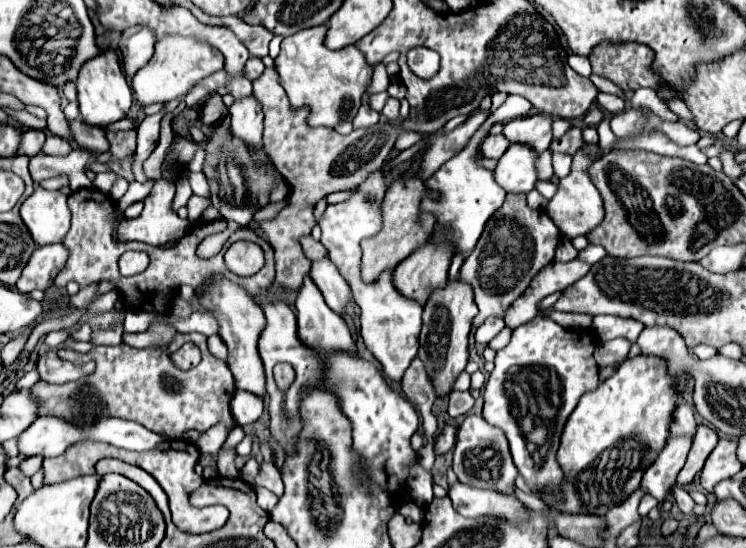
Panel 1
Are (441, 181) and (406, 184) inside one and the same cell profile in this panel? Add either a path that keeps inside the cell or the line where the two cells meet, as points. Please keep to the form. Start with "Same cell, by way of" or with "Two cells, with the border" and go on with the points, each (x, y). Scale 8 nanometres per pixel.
Two cells, with the border (424, 180), (425, 187), (427, 187), (427, 189), (430, 190), (430, 192)

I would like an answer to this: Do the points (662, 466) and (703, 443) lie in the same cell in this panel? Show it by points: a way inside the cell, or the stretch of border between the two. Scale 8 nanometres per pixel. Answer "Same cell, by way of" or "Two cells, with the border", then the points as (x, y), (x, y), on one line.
Two cells, with the border (676, 484), (677, 475), (679, 474), (679, 471), (681, 471), (681, 469), (684, 467), (689, 451), (691, 450), (693, 436)

